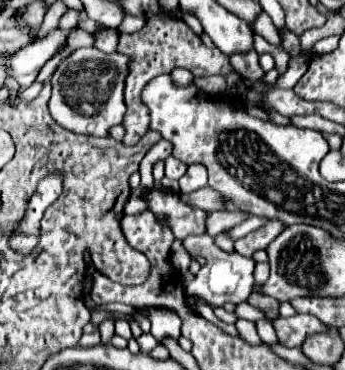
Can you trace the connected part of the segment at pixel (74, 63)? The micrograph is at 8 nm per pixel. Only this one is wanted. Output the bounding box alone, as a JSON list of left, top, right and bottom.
[49,48,127,136]

